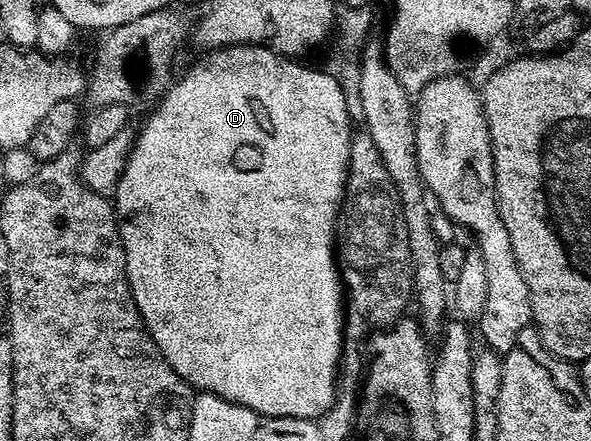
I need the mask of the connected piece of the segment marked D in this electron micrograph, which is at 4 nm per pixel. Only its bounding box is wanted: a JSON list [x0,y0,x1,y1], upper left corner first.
[115,43,349,420]

